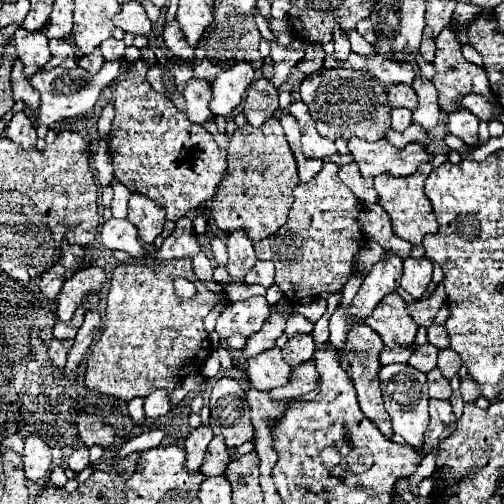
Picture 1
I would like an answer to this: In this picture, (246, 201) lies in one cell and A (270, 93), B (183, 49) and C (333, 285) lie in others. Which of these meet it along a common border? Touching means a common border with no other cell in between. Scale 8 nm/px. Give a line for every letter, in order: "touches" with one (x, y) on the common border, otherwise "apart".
A: touches (263, 123)
B: apart
C: touches (285, 221)

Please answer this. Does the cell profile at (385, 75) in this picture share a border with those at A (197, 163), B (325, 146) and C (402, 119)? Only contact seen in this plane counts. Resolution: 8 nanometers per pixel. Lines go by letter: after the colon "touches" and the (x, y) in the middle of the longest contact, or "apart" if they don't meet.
A: apart
B: apart
C: apart

